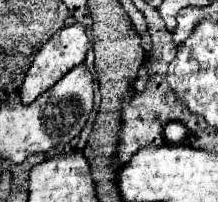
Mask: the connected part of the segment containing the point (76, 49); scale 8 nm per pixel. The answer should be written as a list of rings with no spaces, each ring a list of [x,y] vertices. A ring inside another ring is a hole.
[[[72,24],[72,26],[64,26],[58,34],[54,34],[42,48],[40,52],[36,54],[30,70],[26,72],[26,78],[20,86],[20,100],[22,104],[30,104],[34,102],[42,92],[46,92],[48,88],[52,88],[66,72],[70,72],[74,66],[82,64],[84,58],[86,58],[86,52],[88,52],[88,36],[86,36],[86,30],[80,26],[80,24]]]

